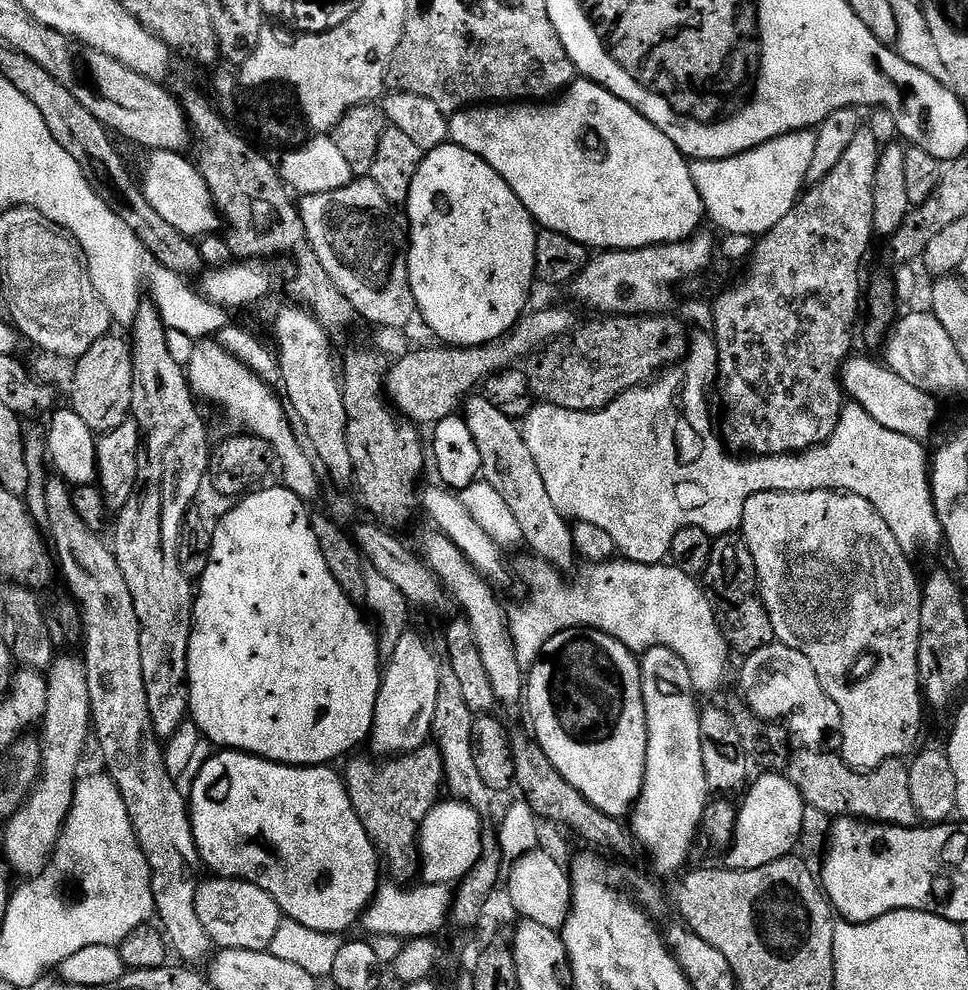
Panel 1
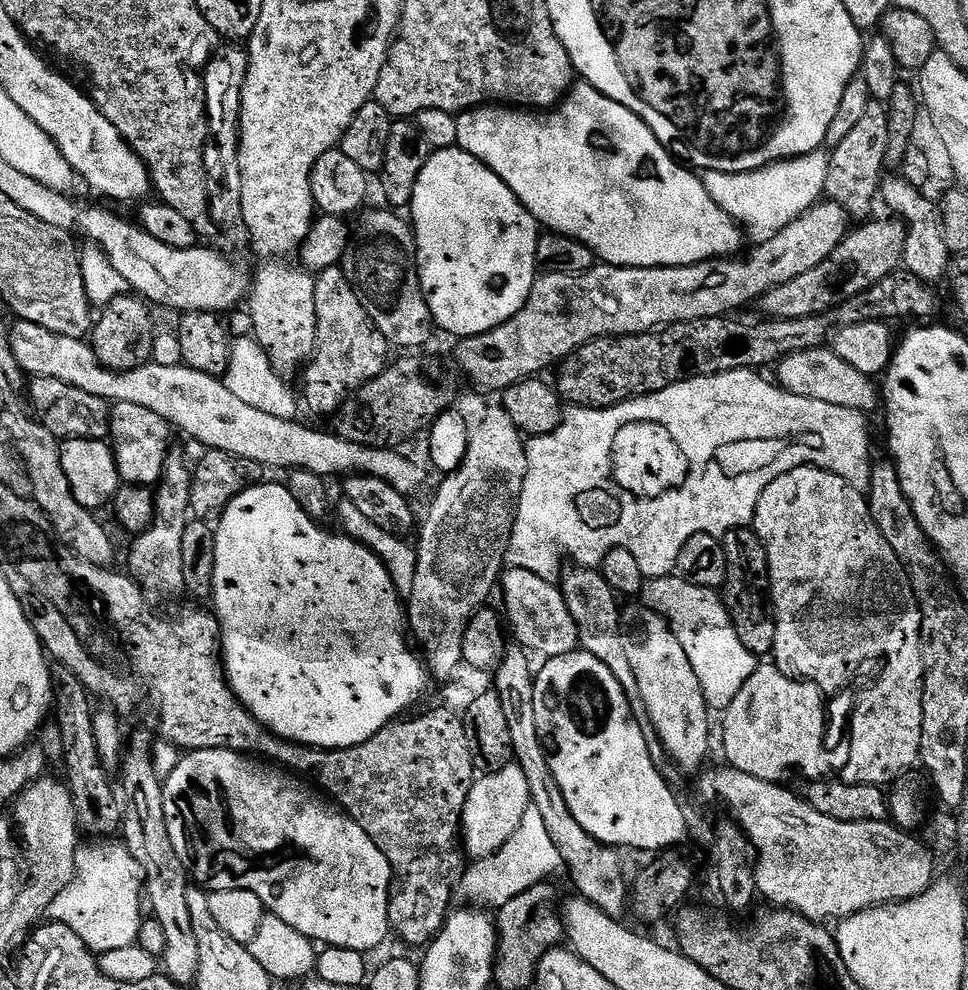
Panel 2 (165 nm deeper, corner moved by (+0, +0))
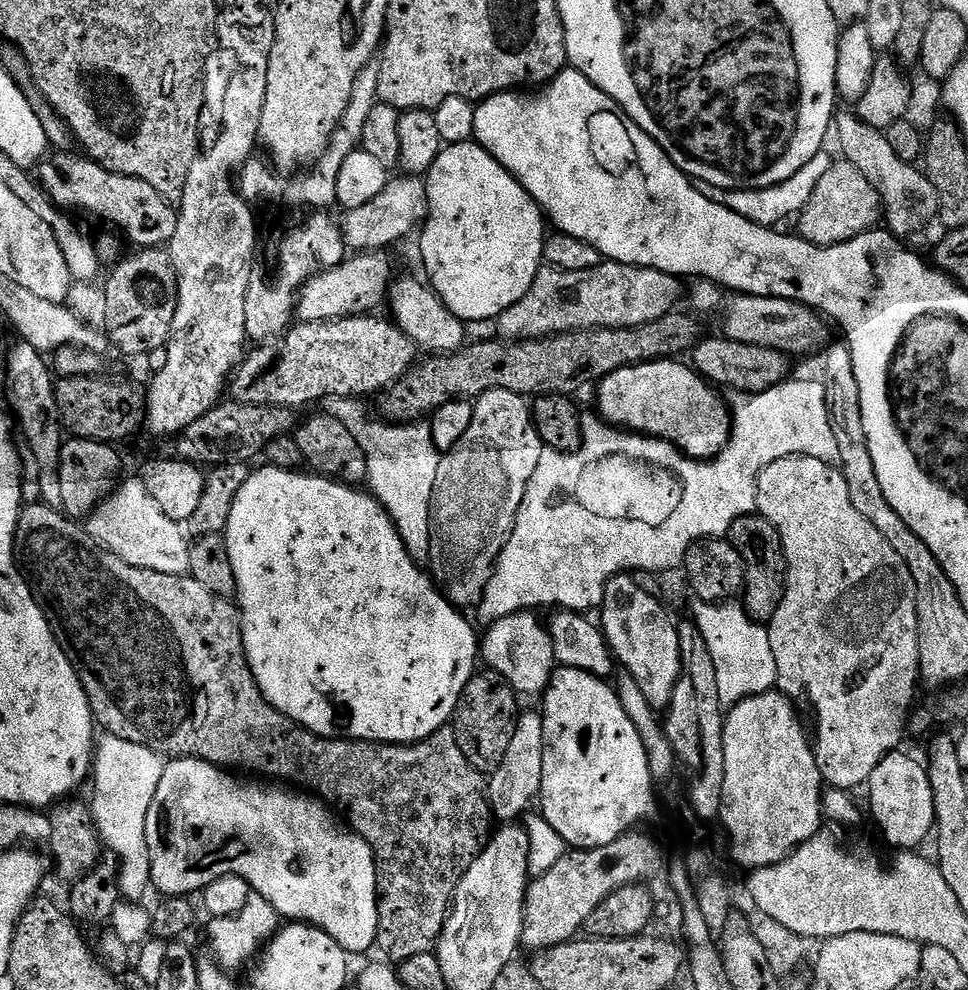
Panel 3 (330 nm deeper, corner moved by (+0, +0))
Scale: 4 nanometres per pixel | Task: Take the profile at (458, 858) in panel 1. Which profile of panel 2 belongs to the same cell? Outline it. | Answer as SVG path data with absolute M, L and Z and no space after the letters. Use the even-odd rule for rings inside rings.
M513 762L502 770L481 775L470 790L470 798L466 798L466 806L462 814L462 848L473 861L490 858L496 852L502 850L506 842L513 837L514 832L522 823L522 816L528 807L532 806L530 794L530 782L526 782L526 774L520 769L520 765Z

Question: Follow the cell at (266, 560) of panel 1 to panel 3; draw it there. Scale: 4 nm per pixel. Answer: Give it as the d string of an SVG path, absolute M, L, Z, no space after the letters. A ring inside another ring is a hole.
M271 466L265 469L261 476L252 476L245 484L243 481L239 485L226 529L228 553L236 578L236 600L244 621L248 665L262 690L264 700L301 728L307 728L315 736L329 740L373 744L422 744L431 741L435 732L453 723L468 683L477 675L476 660L478 664L482 656L478 632L476 636L471 622L464 617L467 615L446 599L429 573L427 576L420 569L421 565L408 553L396 523L375 496L336 478L319 474L303 476L305 473L300 470L284 472L281 468Z

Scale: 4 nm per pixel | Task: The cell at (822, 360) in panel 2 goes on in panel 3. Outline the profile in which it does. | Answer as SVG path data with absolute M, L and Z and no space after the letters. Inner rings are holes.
M719 338L697 343L694 349L694 367L701 376L707 378L713 385L721 389L733 388L736 394L751 394L761 396L764 392L771 392L789 379L789 357L773 348L758 348L749 344L740 344L736 340Z

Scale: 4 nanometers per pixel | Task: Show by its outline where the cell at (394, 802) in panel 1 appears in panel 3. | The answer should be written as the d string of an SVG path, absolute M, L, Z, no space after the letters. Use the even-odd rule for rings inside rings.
M41 502L23 509L20 515L20 525L16 531L16 551L18 553L18 563L27 577L29 586L32 587L32 593L36 595L36 599L40 601L44 607L44 617L52 626L52 631L56 633L56 640L60 643L61 650L66 654L66 658L75 666L76 671L80 673L80 680L84 683L84 689L88 695L89 702L92 703L92 715L95 723L107 735L117 736L126 742L134 742L143 748L149 748L150 751L159 754L164 758L171 758L172 760L206 760L209 764L217 765L225 770L237 770L241 768L244 772L257 772L257 777L268 778L264 776L273 776L273 781L288 782L284 780L293 780L293 785L299 786L301 789L307 790L309 793L315 794L319 799L327 802L329 805L335 806L346 817L347 823L350 825L356 835L362 837L365 842L372 848L372 853L376 856L376 870L378 873L380 893L380 931L382 933L382 940L388 943L388 948L397 956L397 961L403 962L409 960L412 956L421 956L422 954L433 954L437 951L438 945L444 938L445 929L448 926L450 913L453 911L454 903L452 899L456 896L456 891L461 891L464 877L467 876L468 871L476 865L476 860L484 854L488 849L488 842L494 835L494 827L492 828L492 800L488 797L488 784L485 773L479 772L476 767L470 762L470 758L466 758L466 754L460 745L455 742L449 744L436 744L437 742L425 742L422 744L373 744L371 742L349 742L347 740L329 740L322 736L315 736L313 732L308 731L307 728L301 728L300 725L295 724L290 718L286 718L277 708L270 706L264 700L262 690L258 686L258 682L254 678L254 674L248 665L248 658L246 654L246 646L244 645L244 621L240 615L239 607L233 601L223 600L214 594L210 594L210 590L206 590L206 586L202 586L202 582L193 580L191 575L186 576L167 576L166 574L158 574L157 572L143 572L140 568L135 568L129 564L124 564L118 559L109 558L99 547L93 546L90 543L90 537L83 527L75 520L65 518L57 509L49 508L47 504Z

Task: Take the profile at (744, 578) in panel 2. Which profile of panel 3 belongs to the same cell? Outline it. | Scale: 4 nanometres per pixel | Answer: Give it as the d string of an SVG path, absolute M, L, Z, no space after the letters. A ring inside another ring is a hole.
M745 518L731 533L730 542L736 547L744 563L746 589L742 594L743 607L757 624L771 625L779 617L786 595L786 581L790 576L782 538L768 520Z

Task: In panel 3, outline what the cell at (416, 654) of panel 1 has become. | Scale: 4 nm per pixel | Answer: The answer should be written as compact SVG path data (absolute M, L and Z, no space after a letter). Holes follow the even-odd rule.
M508 390L488 392L479 397L475 405L474 424L476 429L471 439L443 461L434 497L434 544L440 547L434 579L446 599L461 610L483 605L484 591L496 574L496 564L504 548L512 543L520 511L529 499L530 489L546 455L544 439L536 428L533 409L525 397Z

